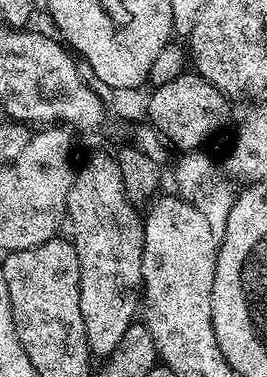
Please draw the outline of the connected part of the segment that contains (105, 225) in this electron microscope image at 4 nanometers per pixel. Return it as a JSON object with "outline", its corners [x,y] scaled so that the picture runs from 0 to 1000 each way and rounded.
{"outline":[[[363,406],[352,416],[333,416],[318,430],[285,440],[273,483],[266,485],[266,507],[258,509],[258,538],[251,546],[251,597],[273,605],[266,637],[281,666],[296,676],[296,751],[303,769],[296,772],[296,825],[311,825],[311,867],[326,910],[333,912],[333,934],[352,950],[390,952],[408,936],[431,926],[446,910],[446,899],[461,899],[461,878],[476,878],[483,862],[502,859],[498,817],[521,809],[521,759],[528,751],[528,679],[536,676],[536,645],[543,642],[543,602],[536,576],[524,562],[509,565],[502,536],[487,533],[483,520],[468,515],[461,496],[461,464],[446,464],[446,432],[434,414],[408,411],[390,416],[386,408]]]}

